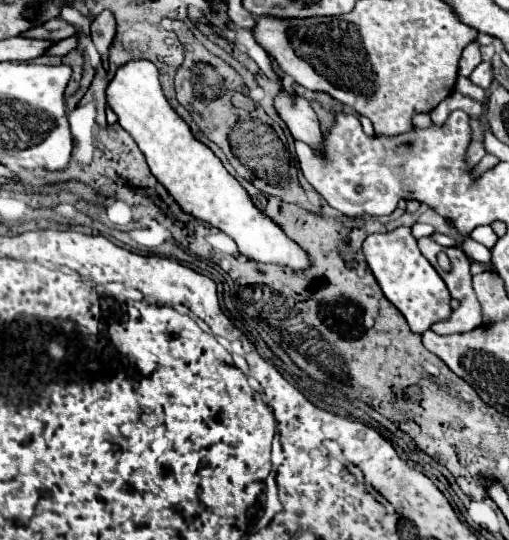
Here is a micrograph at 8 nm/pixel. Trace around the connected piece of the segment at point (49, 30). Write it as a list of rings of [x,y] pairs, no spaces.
[[[54,19],[54,21],[48,21],[44,27],[36,27],[32,31],[26,31],[24,35],[28,37],[46,37],[46,39],[54,39],[54,41],[60,41],[60,39],[66,39],[70,35],[76,35],[78,29],[70,23],[66,23],[64,19]]]

